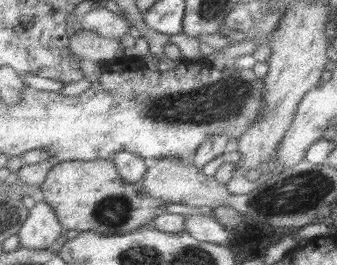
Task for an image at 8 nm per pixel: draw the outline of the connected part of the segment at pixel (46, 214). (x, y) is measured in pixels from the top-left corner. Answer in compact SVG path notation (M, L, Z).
M44 199L37 202L25 221L19 237L24 248L48 249L57 245L58 239L66 234L66 229L59 219L59 212Z

